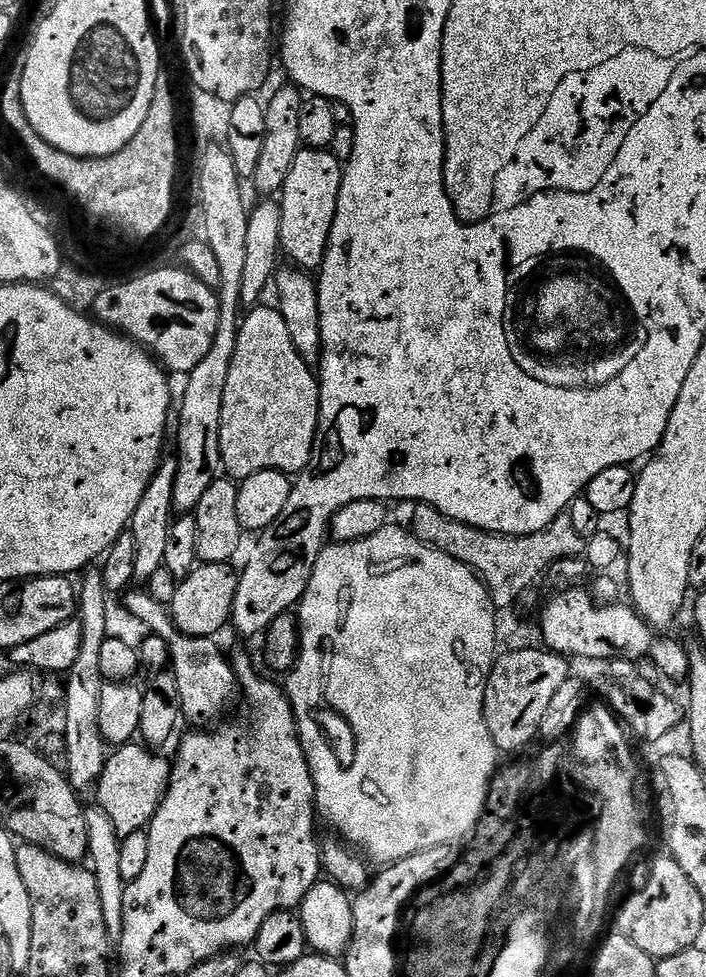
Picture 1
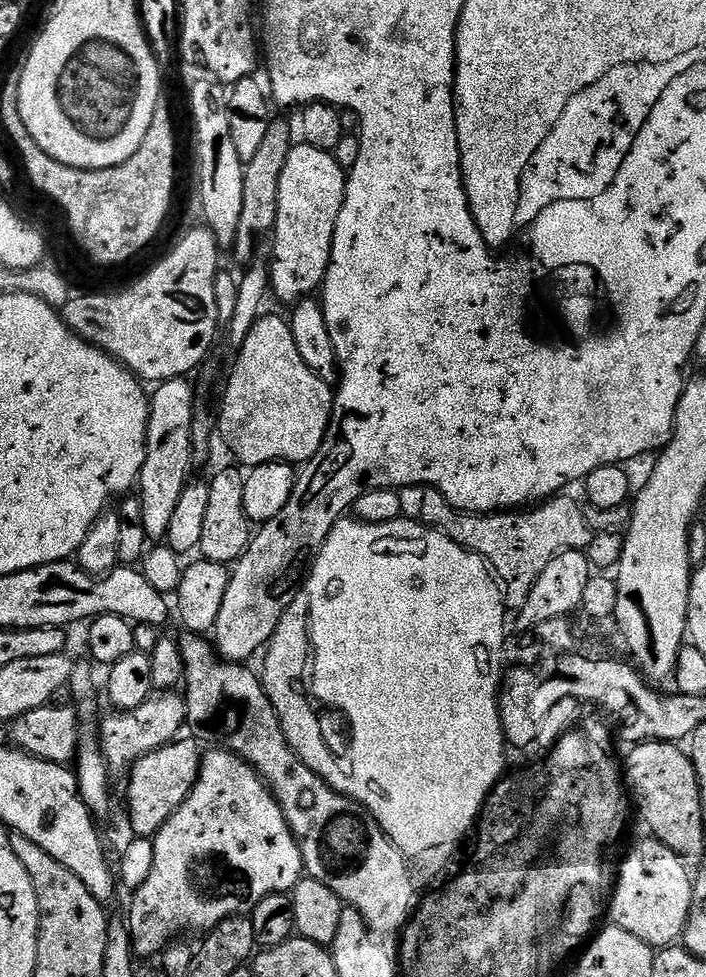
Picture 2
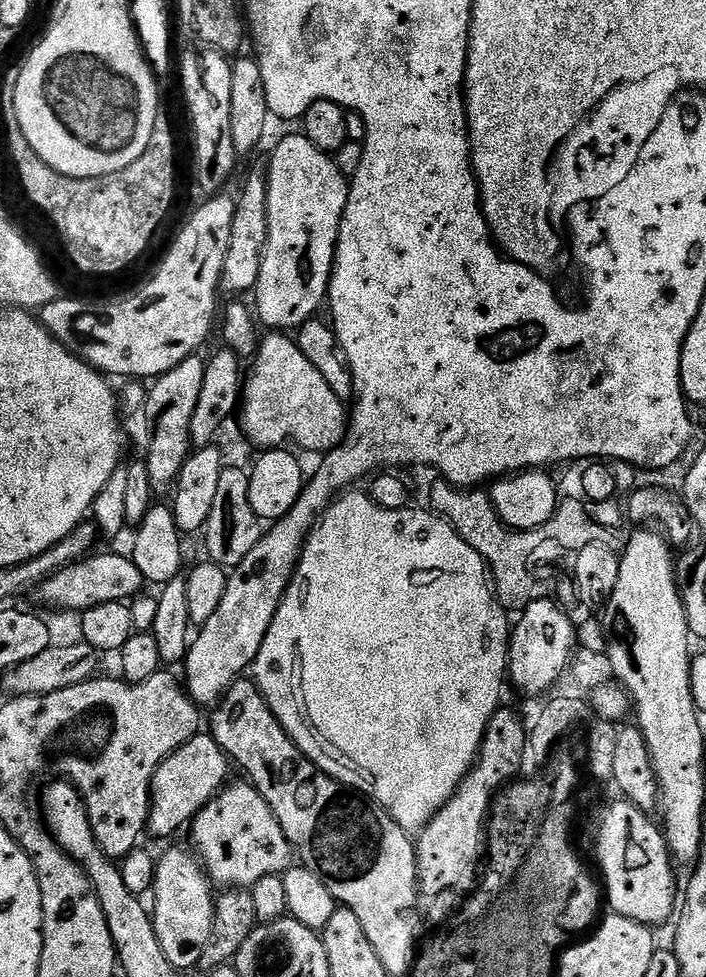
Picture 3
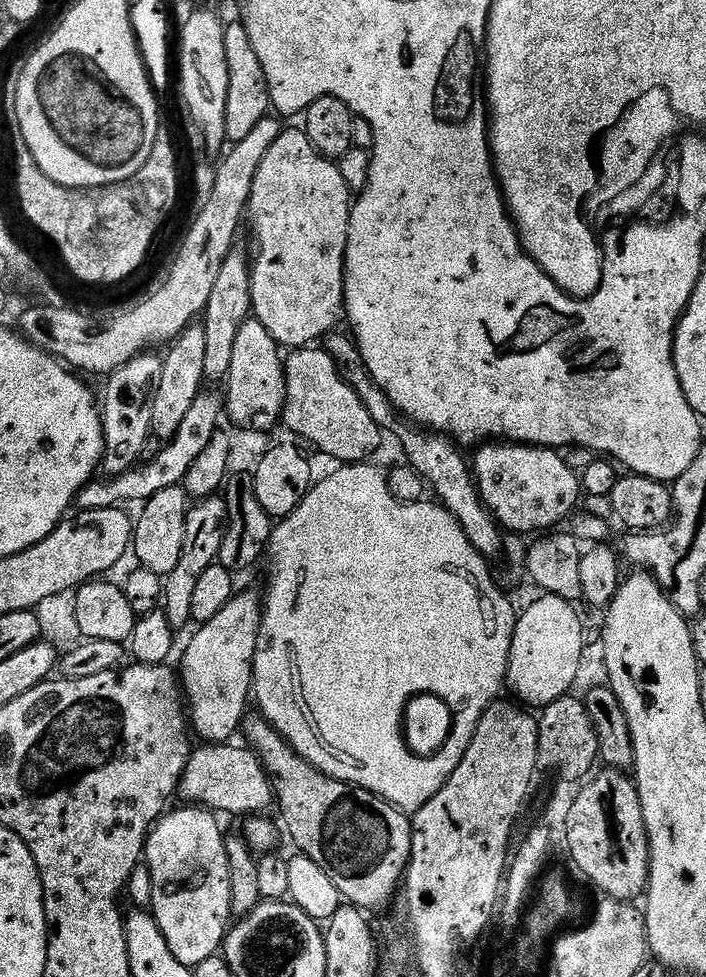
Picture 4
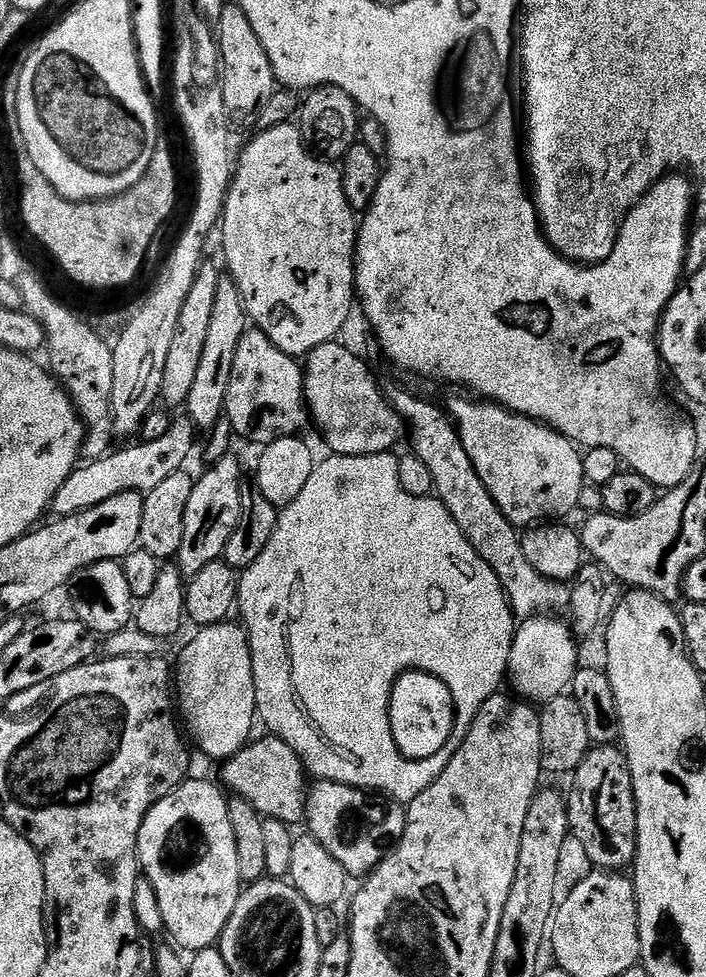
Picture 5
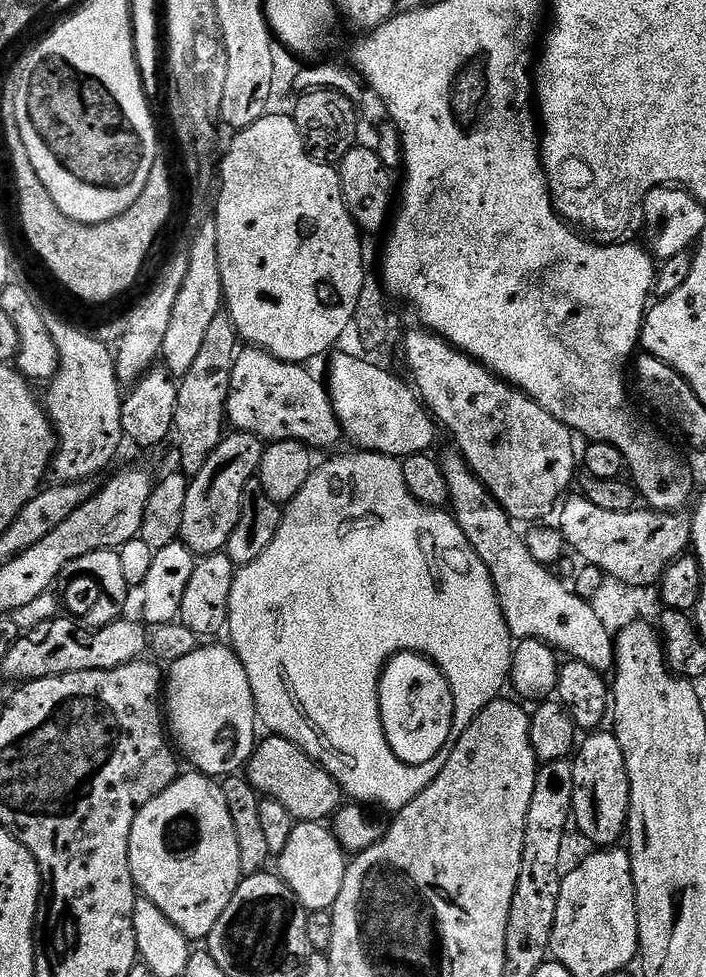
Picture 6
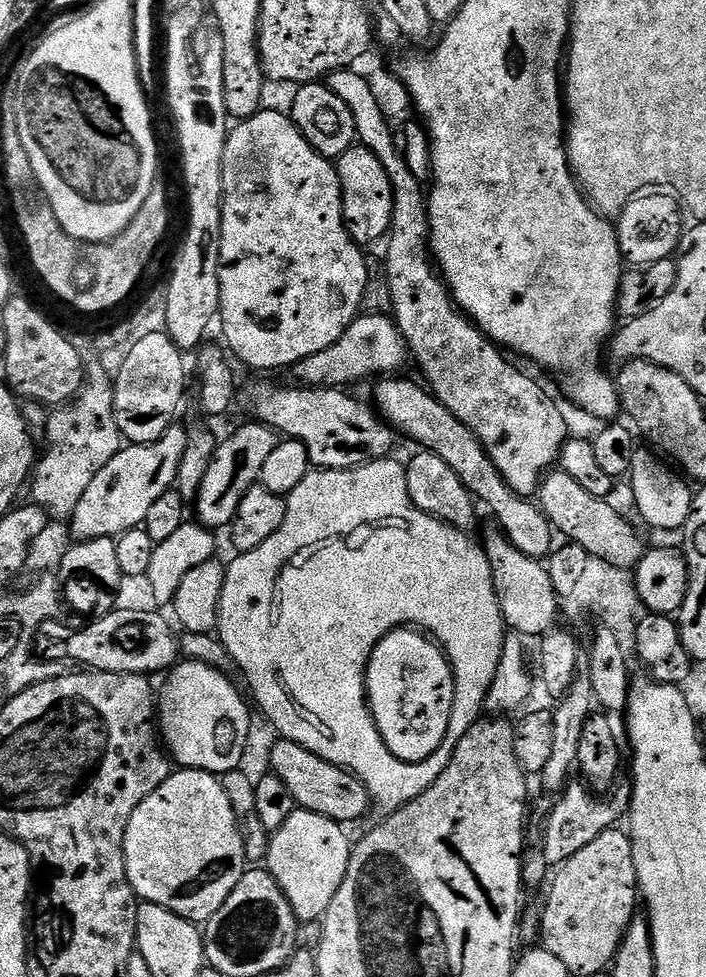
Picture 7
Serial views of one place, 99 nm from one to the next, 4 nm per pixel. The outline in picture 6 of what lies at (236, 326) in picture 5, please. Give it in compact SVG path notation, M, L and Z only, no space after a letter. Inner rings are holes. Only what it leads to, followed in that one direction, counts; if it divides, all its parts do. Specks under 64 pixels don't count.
M221 310L214 322L206 330L206 335L194 361L194 366L186 370L186 374L178 380L178 402L174 410L174 441L176 452L180 455L179 471L191 478L202 470L206 458L214 454L214 450L226 435L226 413L228 395L232 387L230 378L234 370L236 353L242 341L236 335L236 327L227 311Z

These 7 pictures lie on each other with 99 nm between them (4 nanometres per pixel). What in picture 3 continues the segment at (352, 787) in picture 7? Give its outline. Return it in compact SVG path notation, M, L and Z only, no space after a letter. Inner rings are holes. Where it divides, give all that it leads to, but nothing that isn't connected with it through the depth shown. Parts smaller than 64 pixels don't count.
M198 734L190 738L190 742L166 757L154 774L147 831L152 831L156 836L172 836L183 828L185 831L193 818L229 783L228 768L228 756L211 734Z

